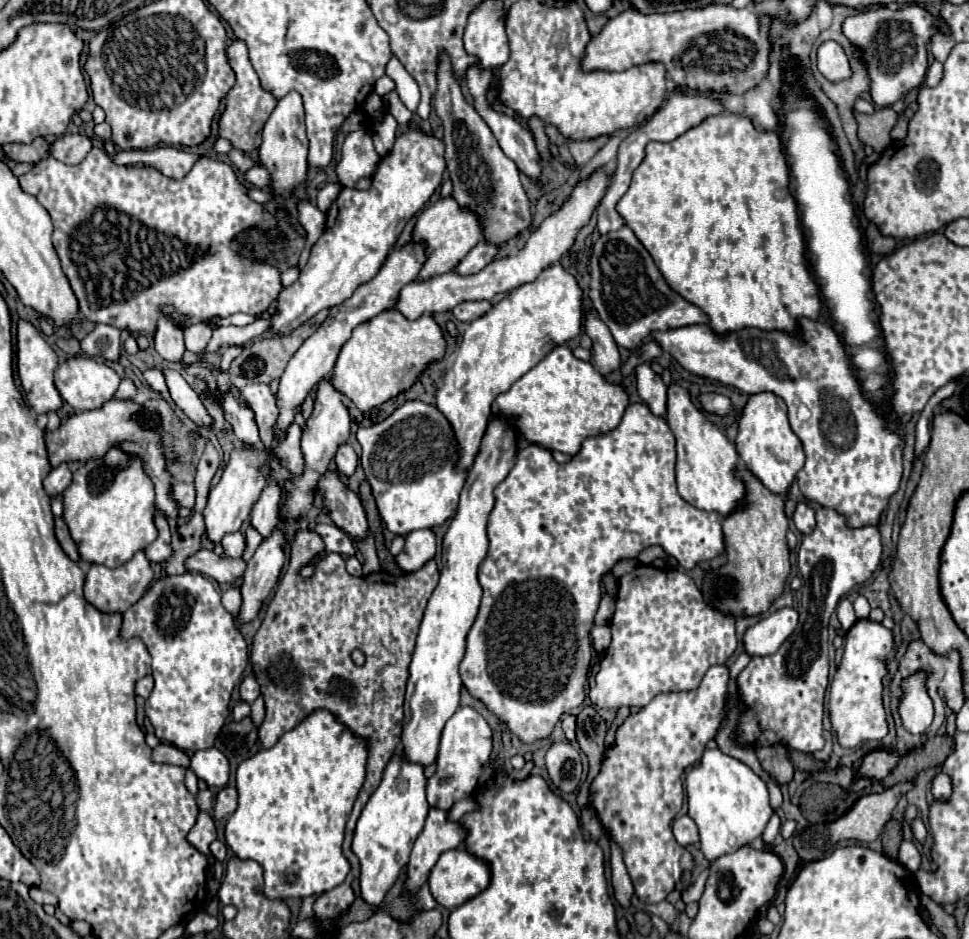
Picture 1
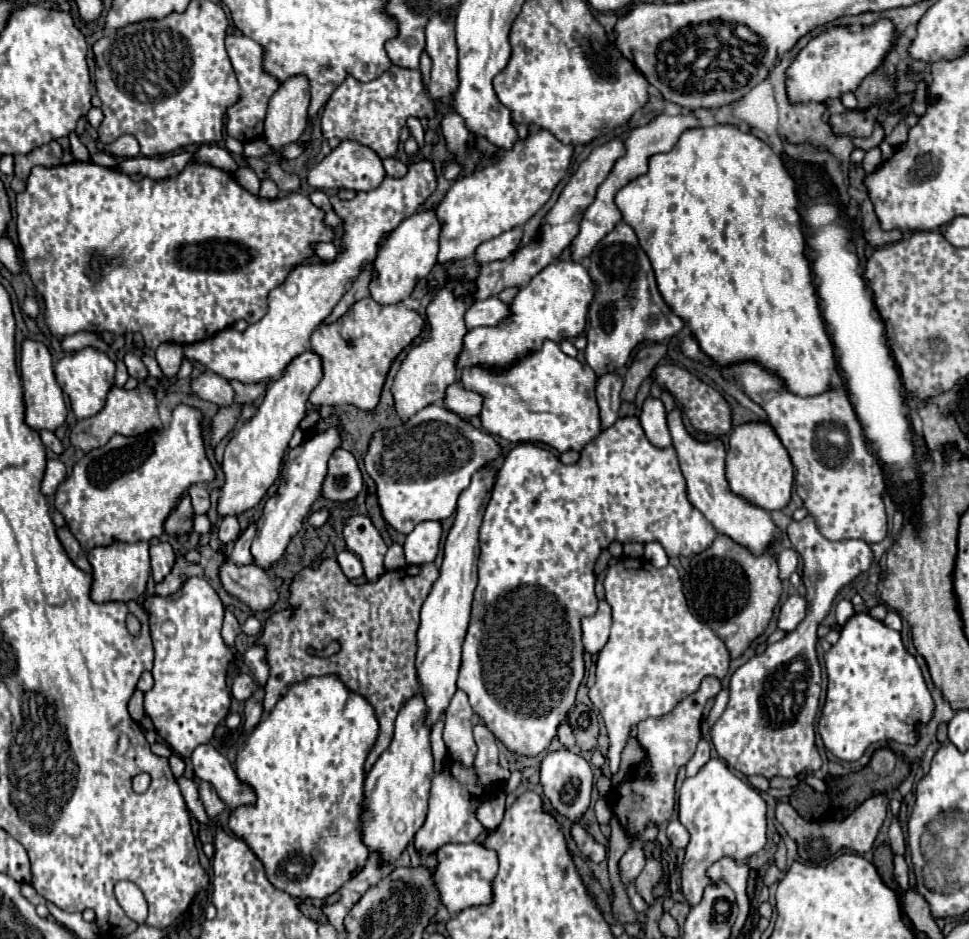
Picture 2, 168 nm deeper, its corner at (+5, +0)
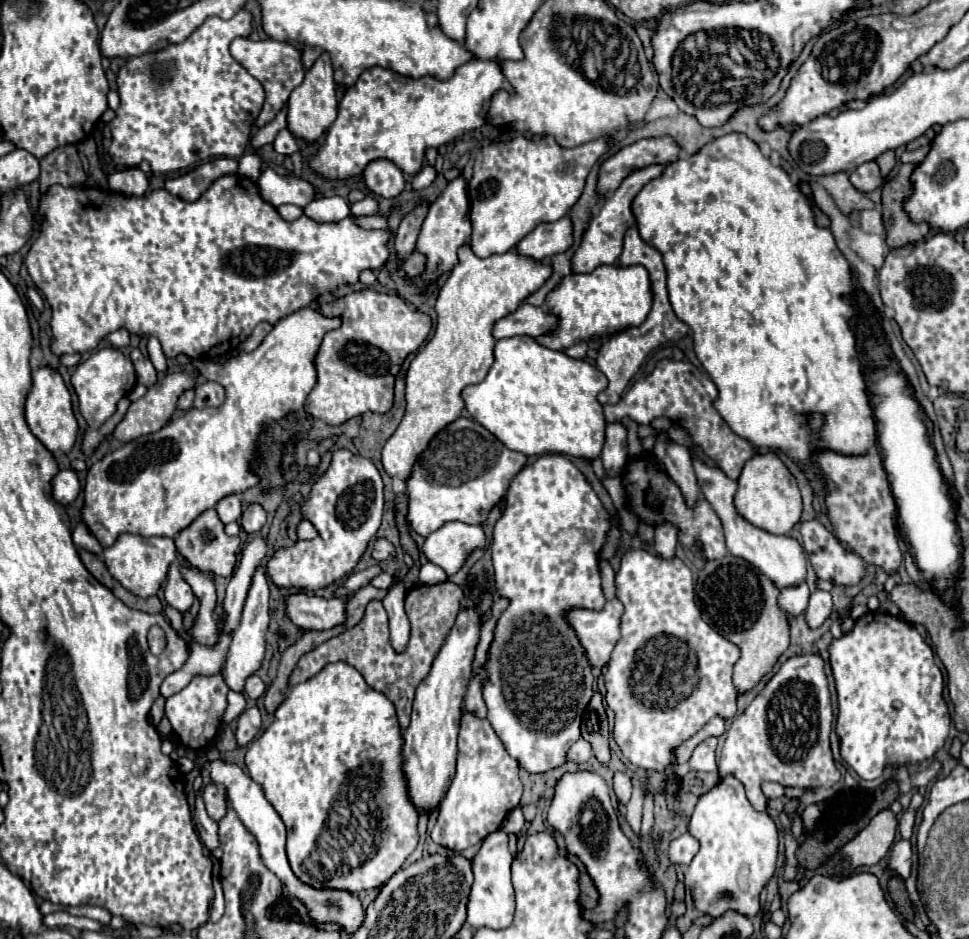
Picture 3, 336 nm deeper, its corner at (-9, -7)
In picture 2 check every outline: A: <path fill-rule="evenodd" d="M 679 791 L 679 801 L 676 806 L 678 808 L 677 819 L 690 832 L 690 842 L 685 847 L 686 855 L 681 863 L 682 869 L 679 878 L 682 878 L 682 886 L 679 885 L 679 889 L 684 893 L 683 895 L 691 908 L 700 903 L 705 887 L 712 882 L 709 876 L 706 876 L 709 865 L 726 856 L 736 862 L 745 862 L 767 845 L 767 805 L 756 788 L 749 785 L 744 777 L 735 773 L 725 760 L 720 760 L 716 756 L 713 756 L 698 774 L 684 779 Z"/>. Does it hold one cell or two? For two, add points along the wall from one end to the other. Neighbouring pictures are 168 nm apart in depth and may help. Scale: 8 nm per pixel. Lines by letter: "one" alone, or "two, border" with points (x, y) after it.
A: one

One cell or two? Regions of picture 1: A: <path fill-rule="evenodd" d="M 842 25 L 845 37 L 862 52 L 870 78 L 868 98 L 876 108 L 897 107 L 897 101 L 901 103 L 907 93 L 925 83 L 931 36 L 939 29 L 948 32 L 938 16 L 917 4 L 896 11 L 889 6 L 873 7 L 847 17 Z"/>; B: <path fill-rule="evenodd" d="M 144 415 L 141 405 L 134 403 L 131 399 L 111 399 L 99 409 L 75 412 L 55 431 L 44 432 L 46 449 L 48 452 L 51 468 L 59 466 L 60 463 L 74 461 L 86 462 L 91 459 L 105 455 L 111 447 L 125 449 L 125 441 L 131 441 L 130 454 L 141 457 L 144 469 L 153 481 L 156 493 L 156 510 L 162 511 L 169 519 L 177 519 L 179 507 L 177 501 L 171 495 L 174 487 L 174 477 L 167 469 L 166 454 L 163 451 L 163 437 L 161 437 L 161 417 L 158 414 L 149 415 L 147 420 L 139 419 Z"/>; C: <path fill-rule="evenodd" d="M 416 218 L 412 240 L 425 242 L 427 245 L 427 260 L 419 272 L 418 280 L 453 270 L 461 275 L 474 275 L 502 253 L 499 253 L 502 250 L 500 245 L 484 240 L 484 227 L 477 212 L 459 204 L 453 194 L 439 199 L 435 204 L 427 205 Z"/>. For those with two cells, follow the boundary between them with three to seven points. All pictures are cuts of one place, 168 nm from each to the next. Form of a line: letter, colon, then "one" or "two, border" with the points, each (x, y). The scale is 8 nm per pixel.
A: one
B: one
C: two, border (483, 240), (458, 263), (454, 270)

